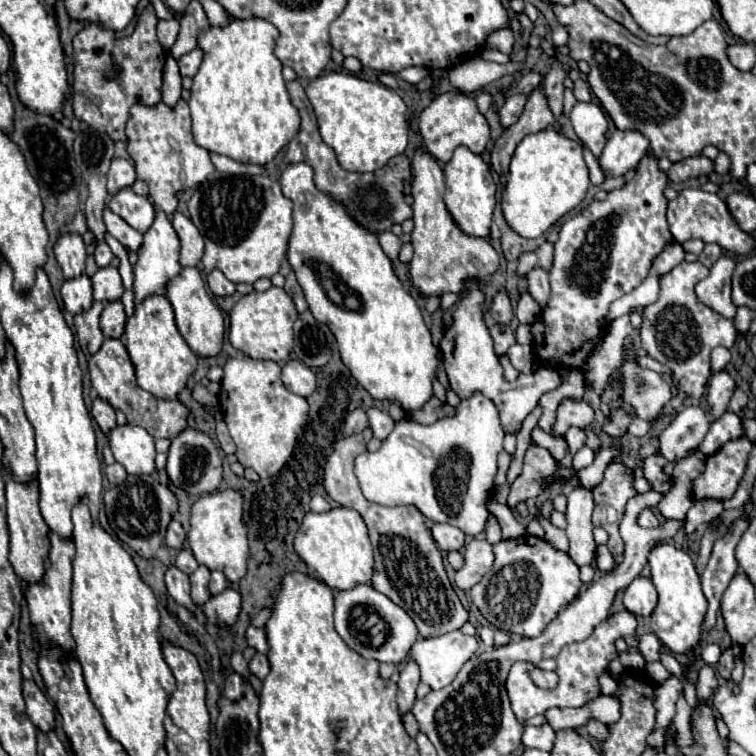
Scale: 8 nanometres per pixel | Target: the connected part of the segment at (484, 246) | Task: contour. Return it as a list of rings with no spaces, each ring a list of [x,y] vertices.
[[[417,151],[413,157],[413,187],[411,195],[415,199],[413,203],[413,221],[415,229],[411,233],[411,243],[415,249],[415,255],[409,263],[411,283],[417,293],[423,293],[427,297],[431,295],[443,295],[447,291],[461,293],[465,283],[471,279],[485,281],[499,269],[499,253],[491,247],[487,239],[477,239],[465,235],[451,219],[443,195],[445,195],[445,179],[441,165],[425,151]]]

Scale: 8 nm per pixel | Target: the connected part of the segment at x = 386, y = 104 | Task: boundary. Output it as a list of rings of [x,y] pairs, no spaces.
[[[327,73],[317,77],[307,85],[307,97],[313,105],[317,115],[321,139],[335,151],[339,165],[345,171],[377,171],[381,169],[391,157],[401,155],[408,143],[408,123],[405,118],[407,106],[403,99],[389,87],[377,81],[365,81],[349,73]]]

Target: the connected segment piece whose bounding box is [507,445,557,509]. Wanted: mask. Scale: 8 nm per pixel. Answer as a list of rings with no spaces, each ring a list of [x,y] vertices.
[[[529,447],[525,461],[523,461],[523,473],[515,479],[511,485],[511,493],[507,499],[507,505],[515,509],[519,501],[527,501],[543,493],[545,485],[543,479],[553,475],[557,469],[557,461],[551,457],[551,453],[543,447]]]

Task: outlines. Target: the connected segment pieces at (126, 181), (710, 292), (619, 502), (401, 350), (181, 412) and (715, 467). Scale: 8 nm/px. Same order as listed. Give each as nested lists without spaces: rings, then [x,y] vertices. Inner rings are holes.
[[[113,159],[111,163],[111,169],[107,173],[107,189],[109,189],[109,195],[117,193],[119,189],[125,189],[125,187],[131,187],[135,183],[135,167],[129,159]]]
[[[723,255],[713,263],[713,267],[709,269],[709,275],[703,281],[699,281],[695,287],[699,301],[727,319],[733,319],[737,311],[737,307],[731,301],[733,269],[735,269],[735,261]]]
[[[611,463],[605,471],[603,483],[593,489],[593,495],[595,495],[593,525],[603,527],[609,533],[607,547],[613,553],[615,561],[621,563],[623,539],[619,535],[619,521],[623,517],[627,501],[637,495],[637,491],[633,489],[631,471],[621,463]]]
[[[291,163],[281,175],[281,189],[283,195],[293,201],[295,227],[289,241],[289,263],[305,291],[311,313],[317,317],[317,321],[329,325],[331,333],[335,335],[343,365],[373,399],[393,401],[407,413],[421,409],[433,397],[433,379],[437,377],[441,355],[431,341],[431,333],[423,321],[417,299],[393,273],[393,265],[383,253],[377,237],[373,237],[373,233],[367,229],[361,229],[345,213],[343,205],[315,189],[313,169],[309,169],[309,165]],[[331,289],[335,289],[337,297],[331,295]]]
[[[105,339],[101,349],[89,359],[89,373],[91,383],[97,395],[107,401],[113,409],[119,409],[125,413],[129,425],[139,425],[147,429],[155,439],[175,439],[177,433],[181,433],[187,427],[189,409],[179,399],[159,399],[147,391],[143,391],[137,385],[135,367],[131,363],[131,357],[125,349],[125,345],[119,339]]]
[[[739,437],[709,455],[705,459],[705,471],[693,481],[693,499],[731,499],[745,473],[751,447],[753,443],[747,437]]]

